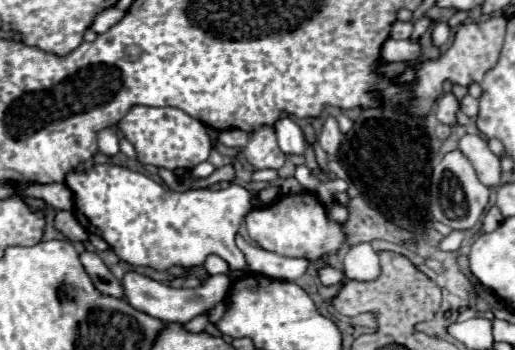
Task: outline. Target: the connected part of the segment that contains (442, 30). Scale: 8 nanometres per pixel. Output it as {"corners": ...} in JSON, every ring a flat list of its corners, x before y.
{"corners":[[439,22,439,24,435,26,435,30,433,30,433,44,435,44,435,46,443,46,443,44,449,40,449,36,451,36,449,24,447,24,447,22]]}

